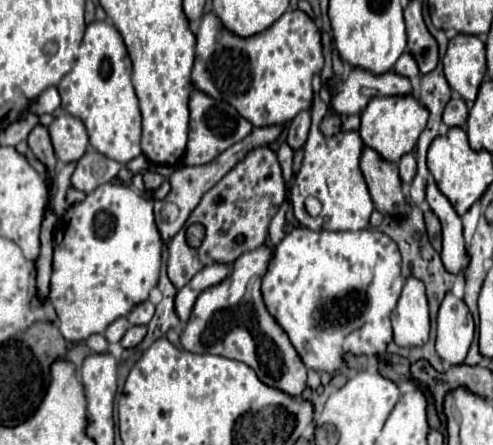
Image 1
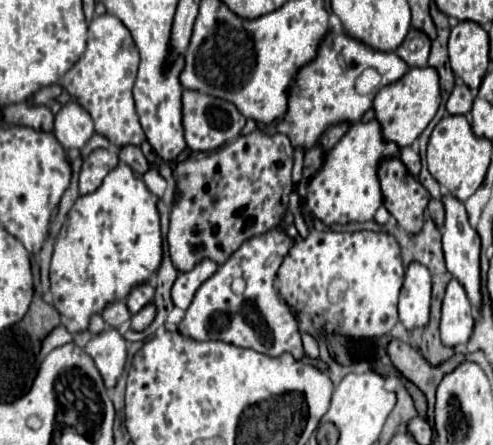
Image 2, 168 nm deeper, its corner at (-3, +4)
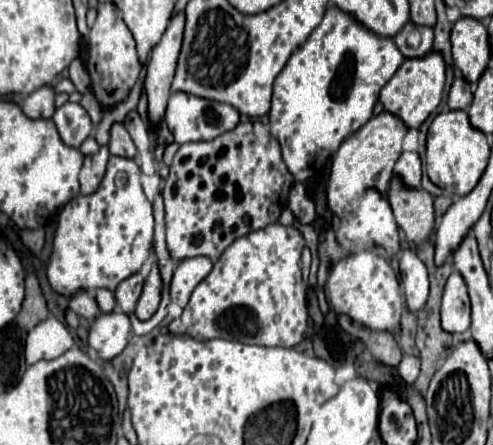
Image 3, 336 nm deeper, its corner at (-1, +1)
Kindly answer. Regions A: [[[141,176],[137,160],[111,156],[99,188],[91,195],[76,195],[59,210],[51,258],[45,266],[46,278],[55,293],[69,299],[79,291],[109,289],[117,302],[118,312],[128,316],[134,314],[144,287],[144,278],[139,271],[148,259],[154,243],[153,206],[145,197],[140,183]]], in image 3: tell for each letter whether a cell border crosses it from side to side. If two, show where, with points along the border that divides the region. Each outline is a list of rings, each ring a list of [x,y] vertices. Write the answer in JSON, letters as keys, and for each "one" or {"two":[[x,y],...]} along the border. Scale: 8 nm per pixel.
{"A":{"two":[[138,272],[125,278],[114,289],[114,292]]}}

